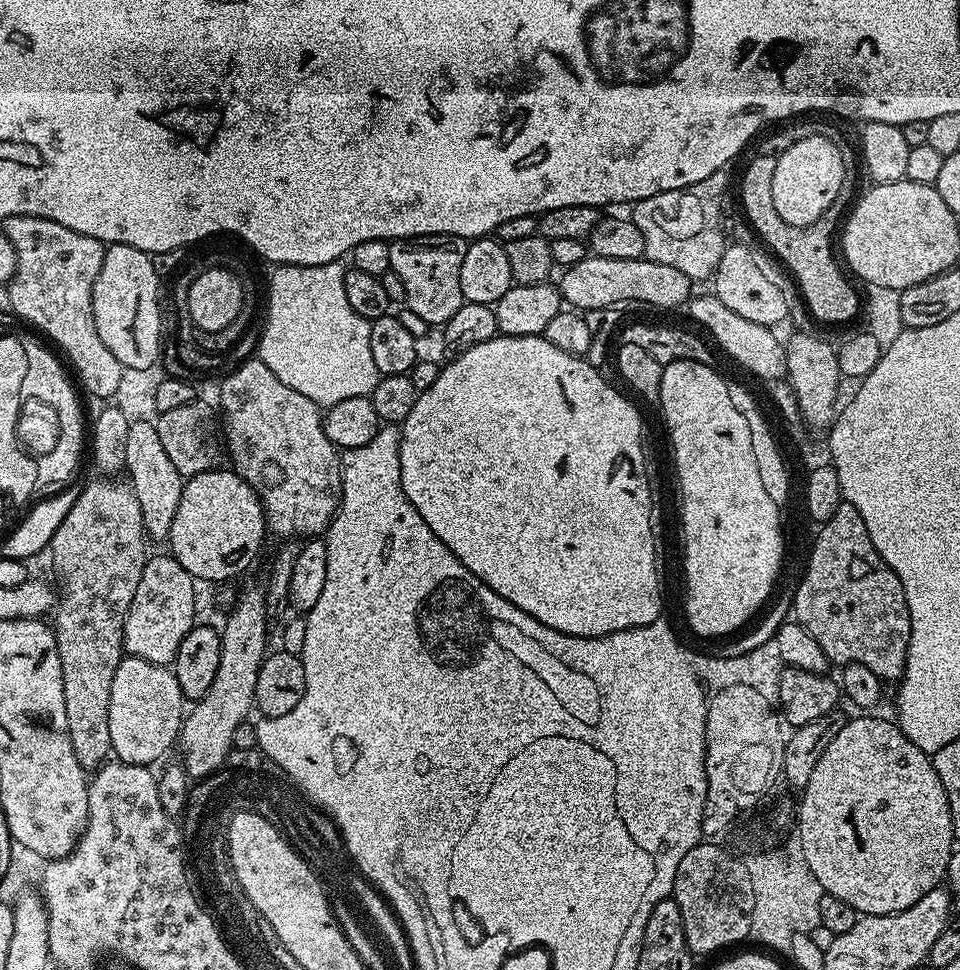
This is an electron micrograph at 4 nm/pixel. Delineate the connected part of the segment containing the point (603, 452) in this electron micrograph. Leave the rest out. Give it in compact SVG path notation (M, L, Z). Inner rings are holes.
M497 334L486 342L478 342L478 346L470 346L470 350L455 353L441 367L438 379L434 381L434 386L430 390L419 393L414 402L414 410L404 419L400 428L400 465L402 466L402 490L406 490L406 498L422 514L422 522L434 530L434 534L439 540L490 590L494 590L502 598L506 598L514 606L526 610L538 622L550 626L550 630L558 630L562 634L570 634L578 638L594 638L595 636L615 636L618 630L630 630L631 628L646 628L657 623L660 616L660 576L656 573L656 536L652 533L652 492L648 489L650 477L638 471L638 464L643 460L643 450L636 444L636 422L635 415L630 414L630 410L624 405L625 397L616 396L616 392L600 377L601 369L589 363L585 357L566 354L566 350L558 350L558 346L550 346L550 342L545 340L543 335L539 336L502 336Z

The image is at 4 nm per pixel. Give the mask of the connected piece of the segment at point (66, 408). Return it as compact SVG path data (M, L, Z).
M30 338L20 339L20 352L24 352L24 376L20 376L20 388L16 388L16 416L12 416L12 444L14 440L24 442L22 434L16 436L14 428L18 428L18 418L22 416L28 402L36 400L48 406L56 416L56 440L50 450L26 452L16 446L16 452L20 452L20 456L24 456L28 464L32 464L32 488L28 488L28 496L20 500L20 510L27 510L37 501L60 492L72 480L70 478L80 464L80 447L83 444L85 447L86 444L86 420L84 424L83 418L80 417L80 400L76 397L77 389L70 376L70 381L68 381L68 376L64 373L65 365L63 363L60 365L38 341L30 340Z

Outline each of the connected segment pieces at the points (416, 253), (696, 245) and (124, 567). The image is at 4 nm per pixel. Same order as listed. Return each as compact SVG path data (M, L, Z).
M409 236L406 240L393 240L390 243L390 266L394 274L398 274L406 288L406 307L418 314L430 326L443 326L447 320L454 318L458 306L466 303L462 294L462 258L466 254L468 244L455 236Z
M721 170L689 188L670 190L635 201L630 219L645 239L644 256L647 259L682 270L682 274L686 274L692 282L704 280L707 276L709 279L715 273L726 247L724 232L720 229L720 203L728 188L728 174Z
M116 478L113 484L107 484L104 480L92 480L88 485L84 484L80 489L80 497L74 502L69 514L63 519L58 530L54 531L50 553L52 552L52 564L56 567L58 575L64 579L64 593L61 591L58 596L58 603L54 608L54 631L58 642L58 658L62 658L62 690L66 694L66 726L70 726L70 746L74 746L74 758L86 770L95 770L109 759L112 752L110 742L110 685L114 682L114 670L118 670L120 661L124 659L124 627L130 610L130 602L134 602L134 594L138 590L138 582L142 582L142 570L146 563L144 556L144 540L146 533L142 522L142 509L138 506L138 498L134 498L134 490L127 479Z

